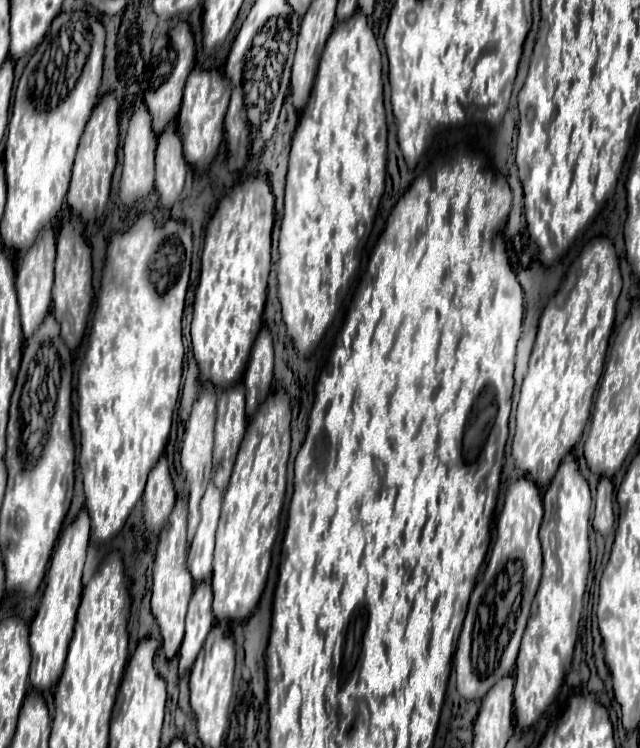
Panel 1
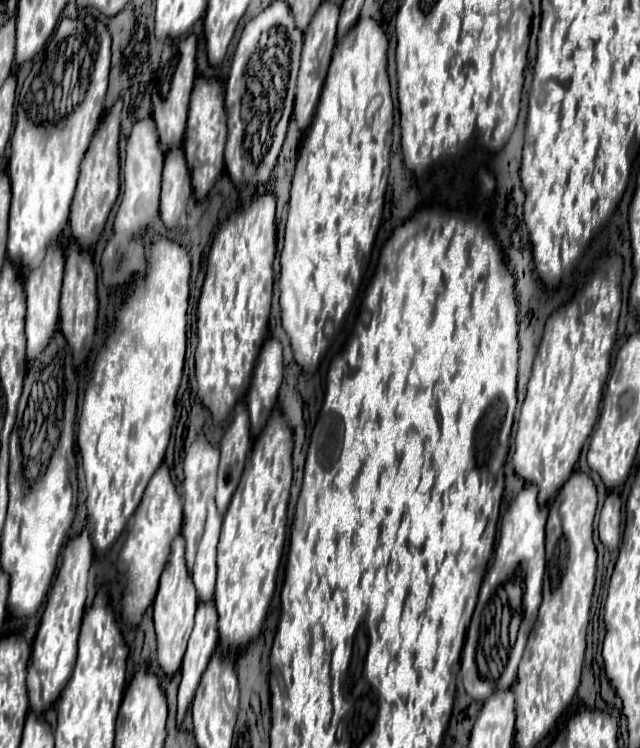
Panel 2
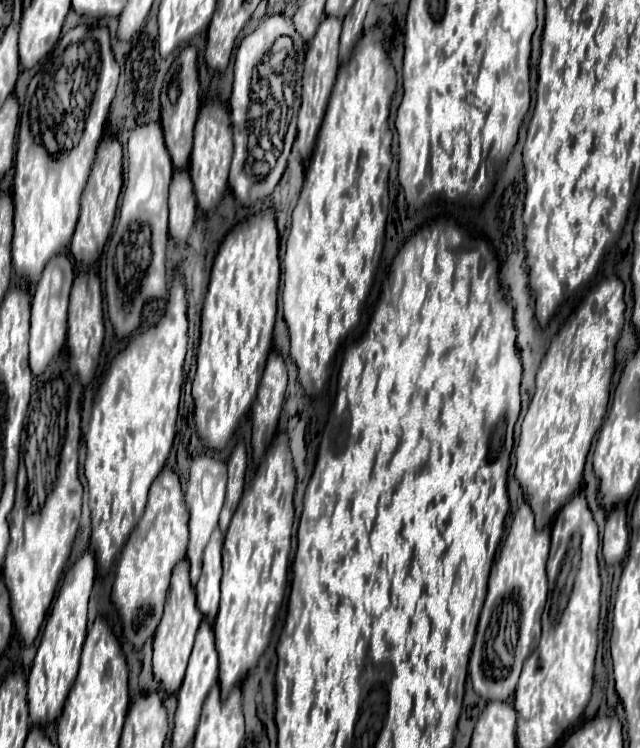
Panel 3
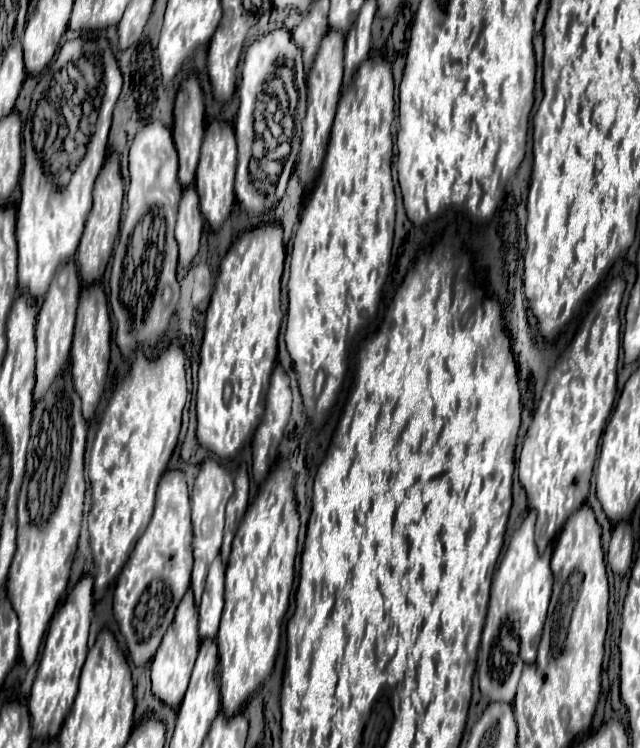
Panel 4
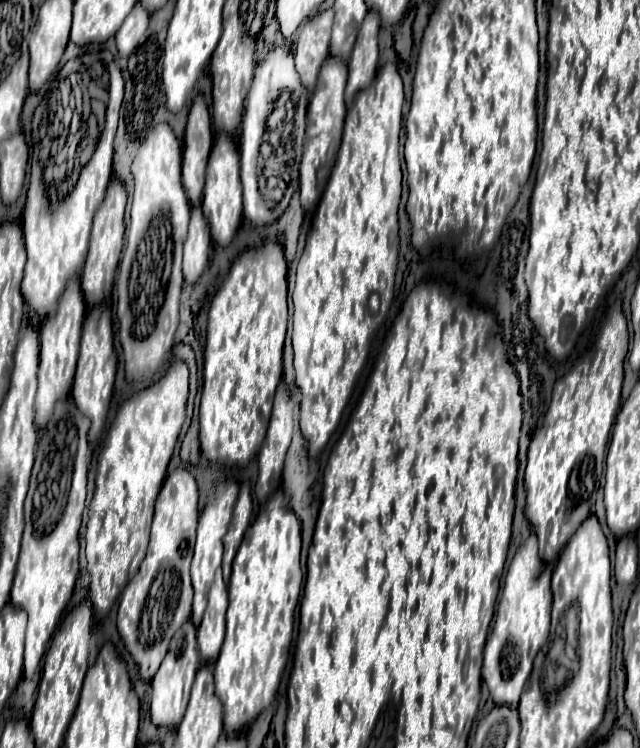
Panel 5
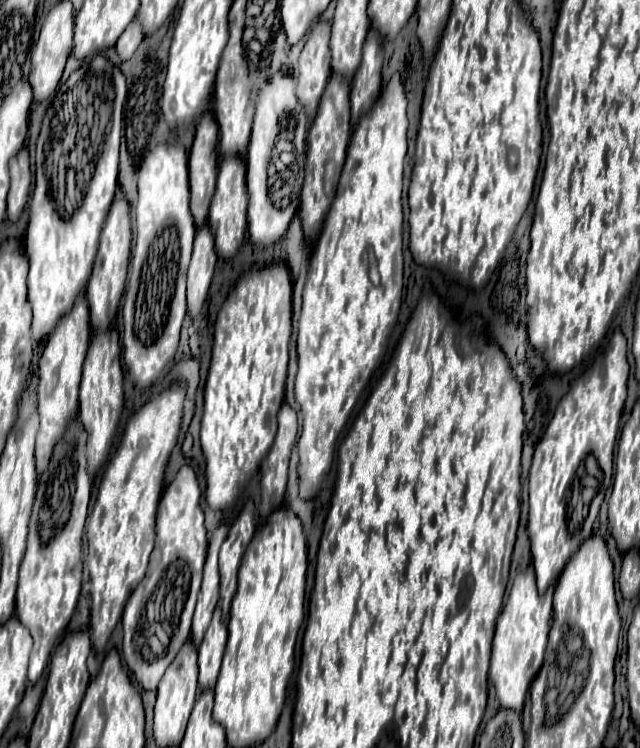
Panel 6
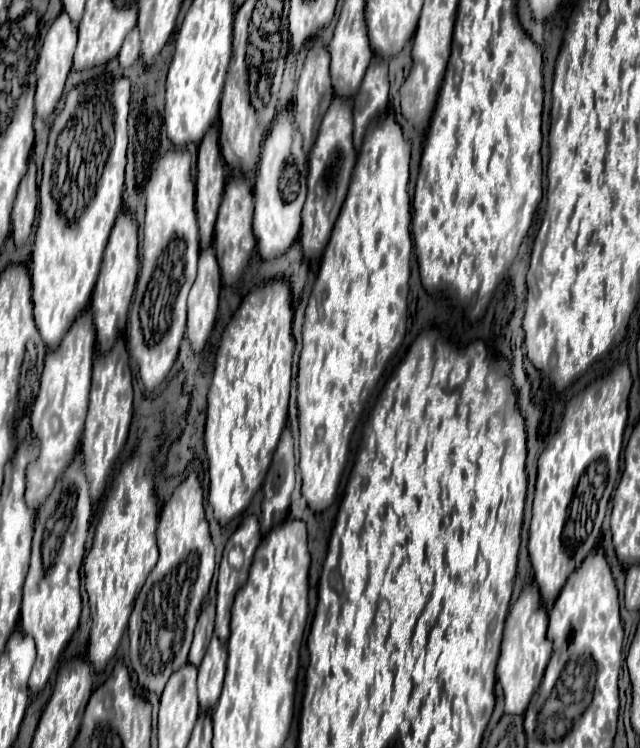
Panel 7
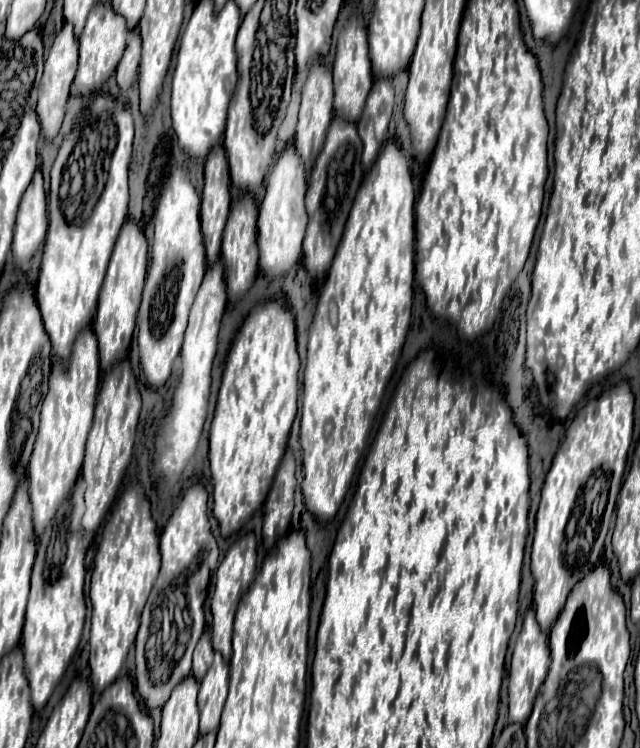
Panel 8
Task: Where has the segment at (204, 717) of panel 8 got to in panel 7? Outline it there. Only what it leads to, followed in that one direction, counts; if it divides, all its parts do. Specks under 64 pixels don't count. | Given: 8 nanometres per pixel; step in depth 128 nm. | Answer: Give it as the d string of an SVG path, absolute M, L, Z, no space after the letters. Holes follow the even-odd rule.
M214 636L204 656L204 662L198 668L198 696L202 712L210 712L220 698L226 674L226 656L228 654L224 644Z

